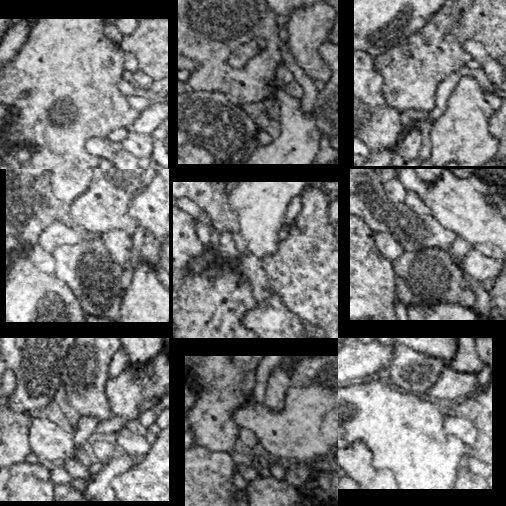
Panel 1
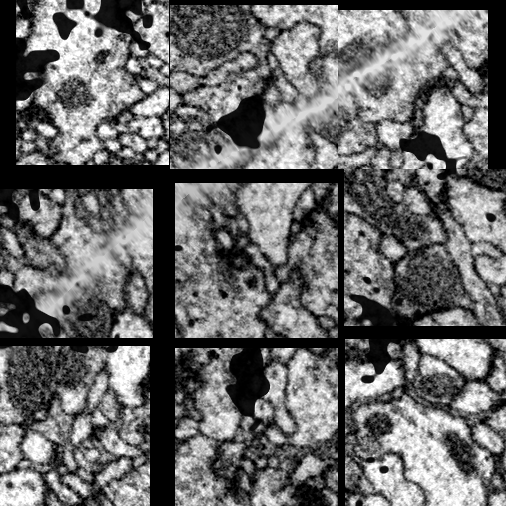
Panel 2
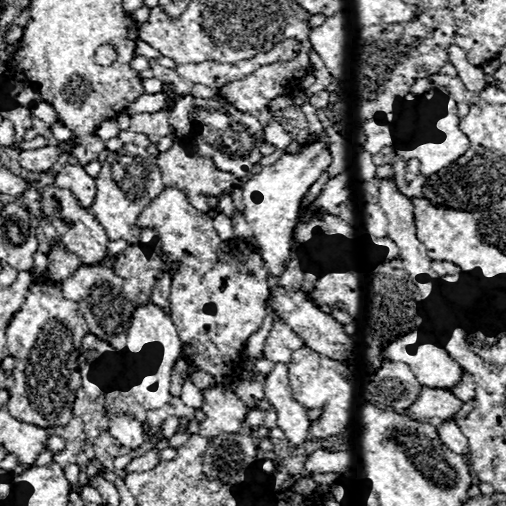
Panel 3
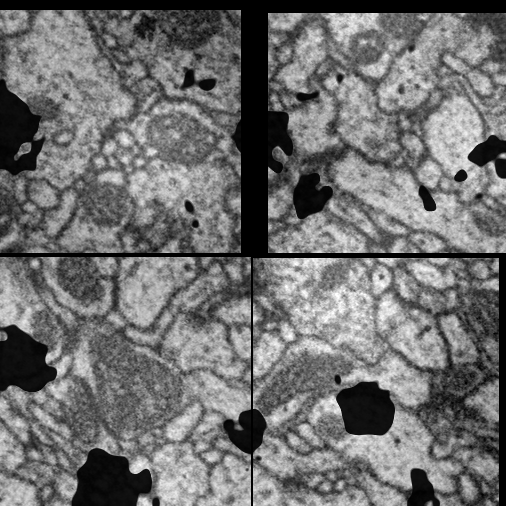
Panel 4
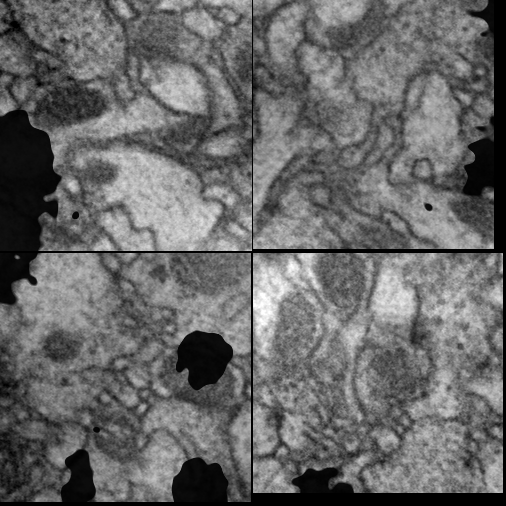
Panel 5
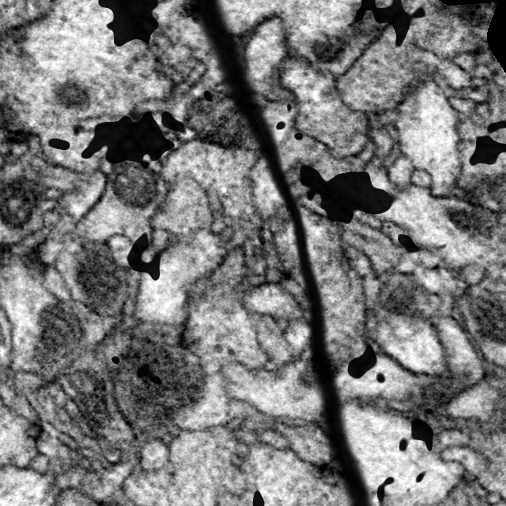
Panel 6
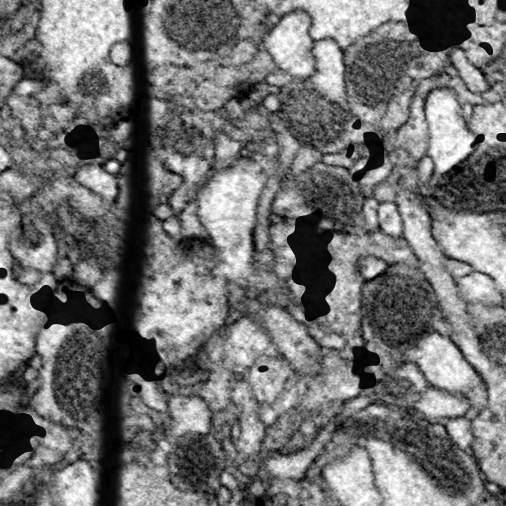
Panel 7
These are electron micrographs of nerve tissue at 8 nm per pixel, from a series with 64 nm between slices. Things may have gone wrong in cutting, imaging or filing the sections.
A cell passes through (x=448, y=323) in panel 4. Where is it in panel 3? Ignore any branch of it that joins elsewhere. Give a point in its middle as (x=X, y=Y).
(x=465, y=392)

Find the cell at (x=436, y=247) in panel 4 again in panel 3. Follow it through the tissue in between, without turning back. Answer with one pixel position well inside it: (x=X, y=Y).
(x=375, y=221)

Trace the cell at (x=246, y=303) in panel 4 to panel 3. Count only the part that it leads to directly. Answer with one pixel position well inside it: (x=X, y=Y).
(x=323, y=334)

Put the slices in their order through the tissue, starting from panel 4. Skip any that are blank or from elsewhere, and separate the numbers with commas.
4, 6, 5, 1, 2, 3, 7

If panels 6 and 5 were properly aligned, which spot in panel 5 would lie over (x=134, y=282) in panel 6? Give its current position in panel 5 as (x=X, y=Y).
(x=369, y=274)

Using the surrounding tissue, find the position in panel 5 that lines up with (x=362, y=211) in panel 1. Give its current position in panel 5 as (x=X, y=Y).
(x=338, y=224)

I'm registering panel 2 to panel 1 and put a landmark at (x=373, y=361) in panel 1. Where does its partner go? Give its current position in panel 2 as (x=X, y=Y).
(x=403, y=374)

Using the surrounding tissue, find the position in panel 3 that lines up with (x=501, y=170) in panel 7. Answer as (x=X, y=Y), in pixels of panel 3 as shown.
(x=492, y=171)

